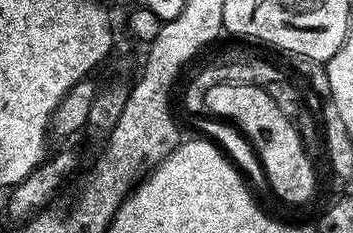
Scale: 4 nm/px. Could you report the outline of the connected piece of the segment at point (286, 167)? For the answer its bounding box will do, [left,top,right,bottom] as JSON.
[204,84,315,204]

